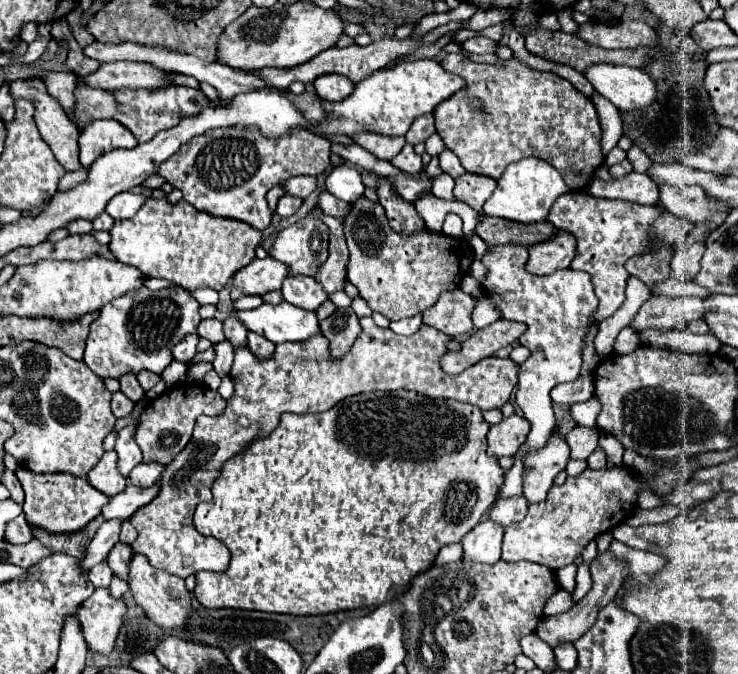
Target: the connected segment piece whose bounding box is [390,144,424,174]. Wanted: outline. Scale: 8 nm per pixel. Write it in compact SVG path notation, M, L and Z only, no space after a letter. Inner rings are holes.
M406 144L390 162L392 162L396 168L408 172L408 174L418 174L418 172L422 172L422 168L424 168L422 158L414 152L414 148L412 148L410 144Z

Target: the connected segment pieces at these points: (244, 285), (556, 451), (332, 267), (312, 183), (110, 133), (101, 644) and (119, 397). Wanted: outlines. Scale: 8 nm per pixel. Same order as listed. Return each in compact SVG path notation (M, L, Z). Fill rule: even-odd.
M266 256L264 260L254 258L246 268L238 270L232 286L232 300L238 300L246 294L264 296L270 290L280 290L282 282L290 276L290 268Z
M554 430L550 444L546 444L542 452L534 452L534 456L526 460L524 496L530 504L538 504L546 500L556 474L566 468L568 458L570 458L570 450L566 446L566 440L560 438L558 432Z
M316 208L312 210L318 214L322 220L326 220L330 228L330 256L322 264L322 268L316 272L316 282L324 288L326 294L332 294L336 290L344 288L346 282L346 260L348 260L348 248L344 242L344 232L342 232L342 222L334 216L324 216Z
M294 176L286 182L280 184L284 188L286 194L290 196L298 196L298 198L306 198L314 188L316 188L316 178L314 176Z
M94 120L80 132L80 162L88 168L98 156L116 148L134 148L136 136L118 120Z
M96 588L94 594L80 606L78 614L78 618L82 620L88 648L98 654L110 654L110 650L114 648L116 634L124 624L124 616L124 598L112 598L110 588Z
M120 390L112 394L112 412L116 418L122 418L122 416L130 414L132 410L134 410L134 402L128 396L124 396Z

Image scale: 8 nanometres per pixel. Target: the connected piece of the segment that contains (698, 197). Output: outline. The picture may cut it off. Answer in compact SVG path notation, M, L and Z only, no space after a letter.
M658 184L658 188L660 188L660 202L664 204L666 210L688 222L706 220L706 196L700 186L678 188L670 184Z

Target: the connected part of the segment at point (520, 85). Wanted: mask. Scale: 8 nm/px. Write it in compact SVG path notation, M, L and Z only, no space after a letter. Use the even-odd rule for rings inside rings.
M448 54L442 60L442 66L450 66L454 74L460 74L466 80L466 88L444 100L434 110L436 132L444 140L446 148L450 148L466 168L466 172L482 174L490 178L500 178L506 166L522 160L524 156L538 156L548 160L564 178L568 190L580 192L584 190L594 172L604 164L604 156L600 152L600 136L602 128L598 122L596 108L590 98L580 94L568 80L560 78L552 72L538 72L528 68L518 60L508 60L498 64L476 64L462 54Z

